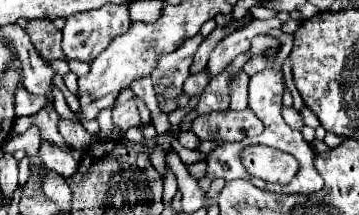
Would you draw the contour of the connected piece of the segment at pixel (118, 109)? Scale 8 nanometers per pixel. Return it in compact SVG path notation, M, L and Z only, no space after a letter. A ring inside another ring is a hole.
M129 99L127 103L113 107L113 123L121 131L127 131L129 127L139 127L141 125L141 121L139 121L139 109L135 105L135 99Z

